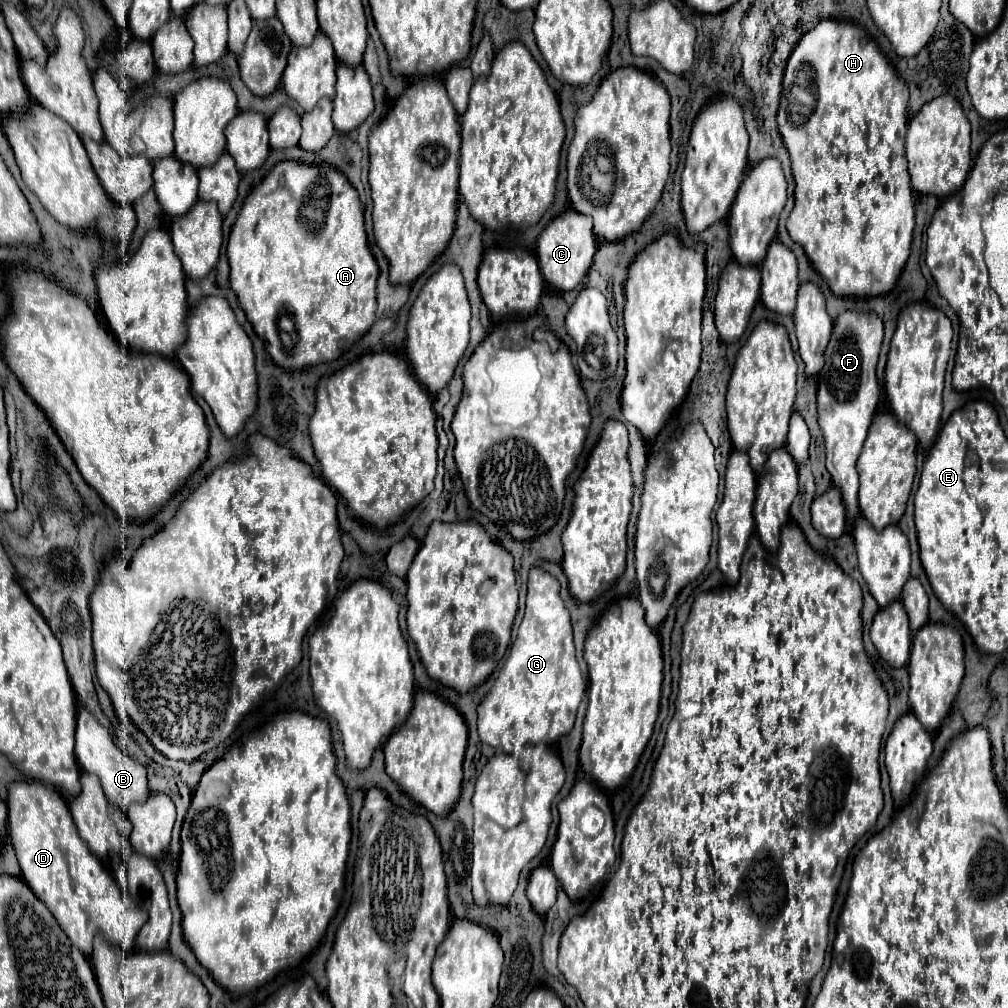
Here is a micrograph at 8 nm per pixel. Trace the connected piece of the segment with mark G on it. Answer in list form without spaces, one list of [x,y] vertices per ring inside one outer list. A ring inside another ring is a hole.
[[[532,568],[528,576],[528,596],[526,596],[526,612],[522,618],[522,624],[518,628],[518,636],[512,642],[510,656],[500,670],[492,690],[478,706],[478,734],[484,744],[494,746],[502,752],[520,752],[526,744],[552,744],[560,736],[568,734],[574,726],[576,708],[578,702],[584,696],[586,682],[582,678],[580,666],[576,662],[574,644],[572,644],[572,624],[570,624],[570,612],[566,610],[562,598],[560,598],[560,584],[552,574]]]

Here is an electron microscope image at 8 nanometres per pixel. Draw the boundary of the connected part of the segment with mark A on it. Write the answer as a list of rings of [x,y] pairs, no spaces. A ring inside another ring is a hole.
[[[284,160],[278,166],[274,166],[272,172],[262,180],[262,184],[250,192],[250,196],[246,198],[246,202],[236,218],[236,224],[234,224],[234,228],[230,232],[230,240],[228,240],[228,262],[230,262],[230,286],[238,296],[240,308],[246,312],[246,318],[252,324],[252,328],[256,330],[256,334],[264,340],[264,346],[270,352],[270,356],[274,358],[274,362],[286,370],[304,370],[304,368],[310,368],[316,364],[336,360],[346,348],[350,348],[356,340],[360,340],[376,322],[378,264],[368,248],[368,238],[366,238],[366,230],[364,230],[364,214],[362,214],[362,206],[358,200],[358,192],[342,172],[338,172],[336,168],[332,168],[328,164],[304,166],[300,162]],[[312,224],[322,224],[322,228],[314,230]]]

